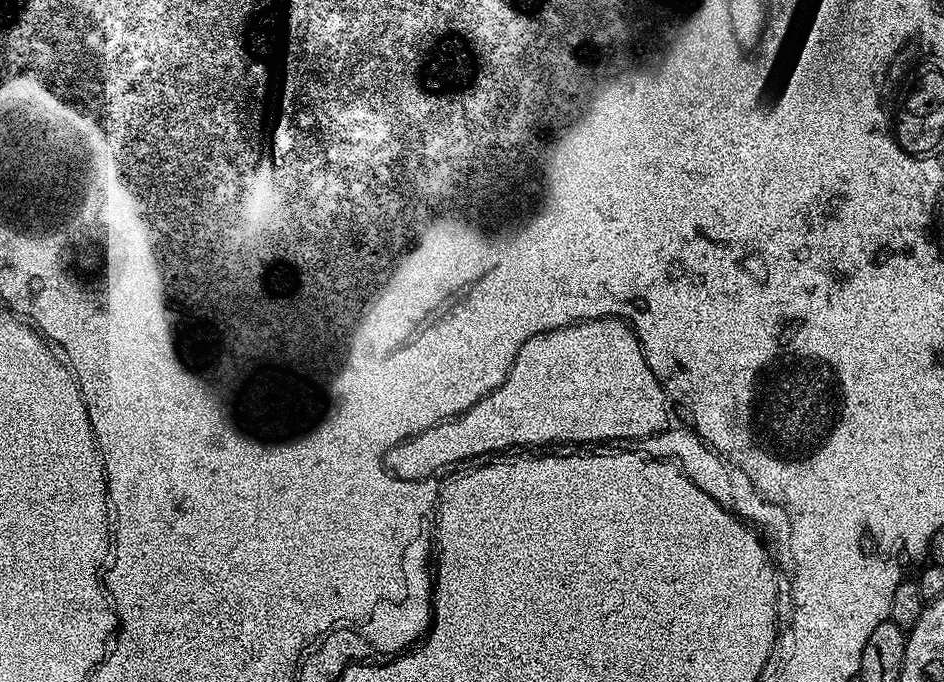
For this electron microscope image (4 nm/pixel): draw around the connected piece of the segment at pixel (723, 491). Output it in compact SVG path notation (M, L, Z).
M669 426L663 432L657 432L655 436L647 436L639 441L638 448L643 455L651 459L667 460L675 464L681 472L687 474L690 482L694 482L694 486L698 486L698 490L710 494L710 498L714 498L729 512L743 513L744 504L740 501L742 499L740 490L742 474L738 474L736 464L732 464L732 460L728 460L728 456L724 456L724 452L716 448L714 441L704 440L703 436L696 433L695 428Z

